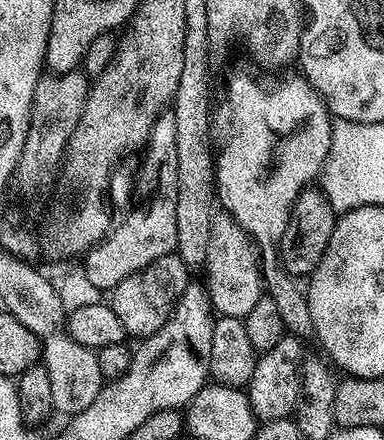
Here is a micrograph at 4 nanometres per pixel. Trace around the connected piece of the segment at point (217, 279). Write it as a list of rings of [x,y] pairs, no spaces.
[[[216,211],[211,219],[204,272],[210,304],[219,316],[245,319],[263,296],[264,282],[255,246],[243,228],[225,211]]]

